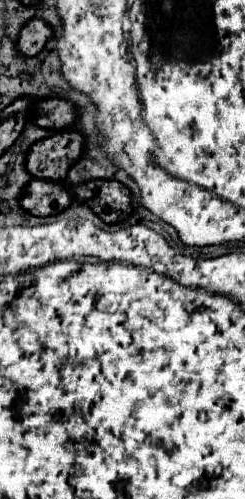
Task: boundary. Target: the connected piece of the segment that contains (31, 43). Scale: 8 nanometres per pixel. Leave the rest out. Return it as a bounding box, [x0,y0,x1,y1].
[19,20,53,56]

